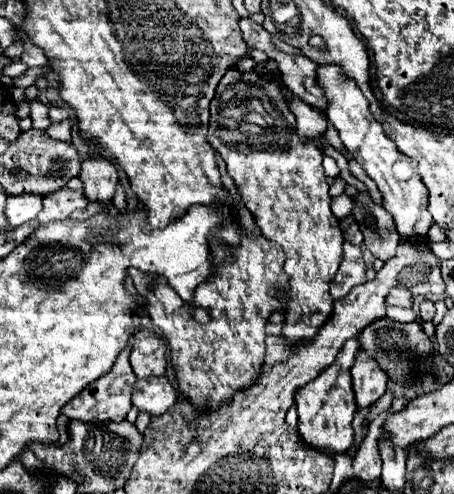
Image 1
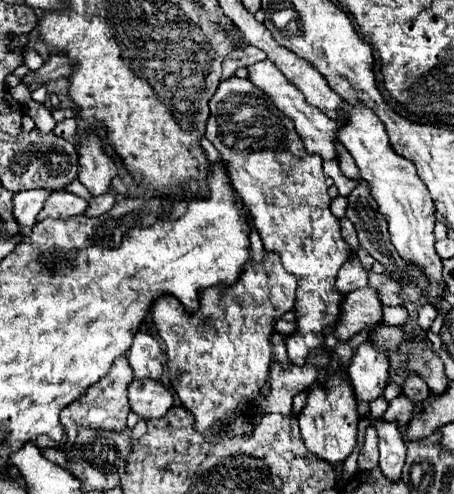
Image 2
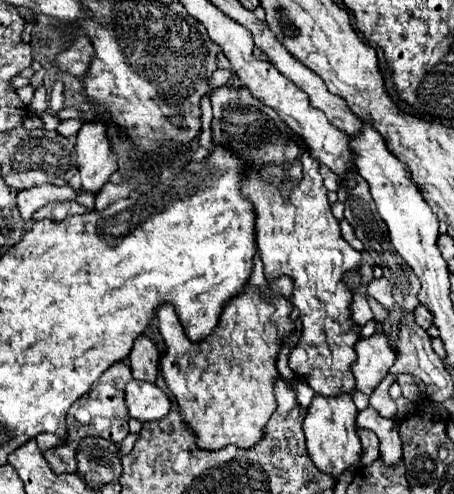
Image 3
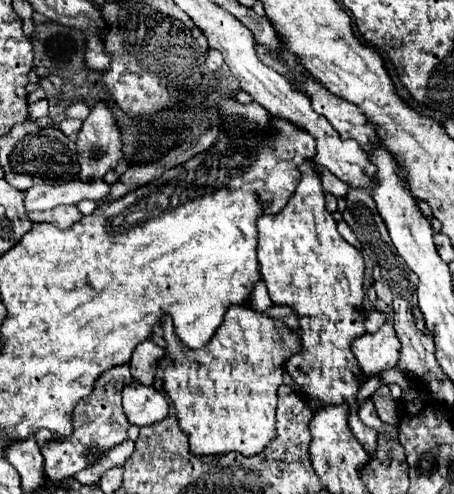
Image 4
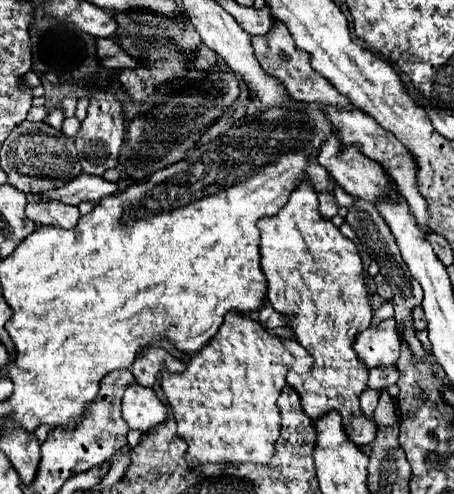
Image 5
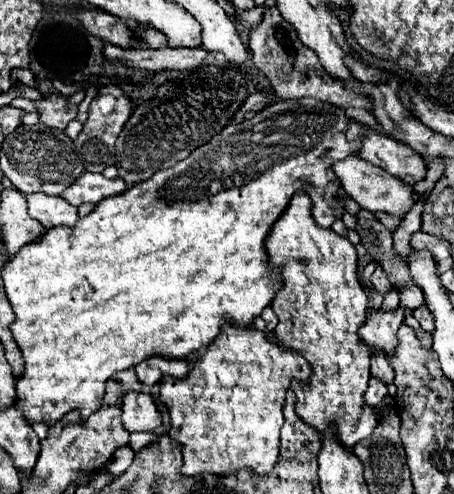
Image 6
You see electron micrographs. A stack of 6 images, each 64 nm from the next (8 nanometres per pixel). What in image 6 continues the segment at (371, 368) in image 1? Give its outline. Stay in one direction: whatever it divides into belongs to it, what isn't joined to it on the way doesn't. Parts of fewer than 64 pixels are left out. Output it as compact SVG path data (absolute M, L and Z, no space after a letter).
M396 308L394 312L370 312L366 324L360 328L360 340L368 350L380 350L384 356L392 356L396 352L396 332L404 322L404 308Z

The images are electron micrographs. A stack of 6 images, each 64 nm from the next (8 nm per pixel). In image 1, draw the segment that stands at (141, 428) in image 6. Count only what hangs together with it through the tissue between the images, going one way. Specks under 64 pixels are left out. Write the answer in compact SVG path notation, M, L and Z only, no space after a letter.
M150 376L144 380L136 380L134 384L132 404L152 416L164 414L172 404L176 404L176 400L178 392L166 376Z

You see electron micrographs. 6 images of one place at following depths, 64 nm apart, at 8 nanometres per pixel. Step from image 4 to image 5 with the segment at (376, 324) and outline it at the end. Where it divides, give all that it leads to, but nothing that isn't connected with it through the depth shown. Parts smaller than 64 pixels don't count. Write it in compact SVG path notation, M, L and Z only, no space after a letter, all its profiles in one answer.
M388 300L388 302L384 302L376 312L374 312L374 316L372 316L372 326L376 326L376 324L380 324L382 320L386 320L386 318L392 318L394 316L394 304L392 304L392 300Z

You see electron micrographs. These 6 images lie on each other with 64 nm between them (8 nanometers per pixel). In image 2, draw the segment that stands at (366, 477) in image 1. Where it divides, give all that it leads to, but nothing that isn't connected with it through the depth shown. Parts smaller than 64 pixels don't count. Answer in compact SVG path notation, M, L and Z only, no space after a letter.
M366 430L366 442L358 456L358 472L370 472L378 466L378 432Z

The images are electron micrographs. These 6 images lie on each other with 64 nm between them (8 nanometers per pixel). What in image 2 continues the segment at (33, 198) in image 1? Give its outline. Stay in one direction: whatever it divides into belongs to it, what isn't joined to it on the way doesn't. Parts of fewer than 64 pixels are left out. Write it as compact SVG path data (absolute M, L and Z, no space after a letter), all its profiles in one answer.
M36 188L36 190L26 190L26 192L14 194L12 206L14 206L14 218L16 218L18 226L28 226L28 228L34 226L36 216L42 210L48 194L50 194L48 188Z

